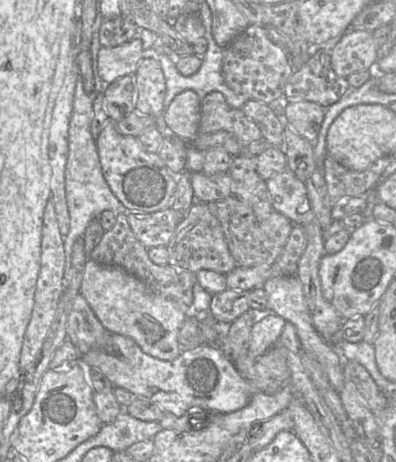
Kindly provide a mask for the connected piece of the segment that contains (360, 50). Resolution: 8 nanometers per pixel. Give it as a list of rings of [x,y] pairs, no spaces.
[[[349,29],[331,50],[331,67],[340,77],[369,70],[380,57],[373,32]]]

